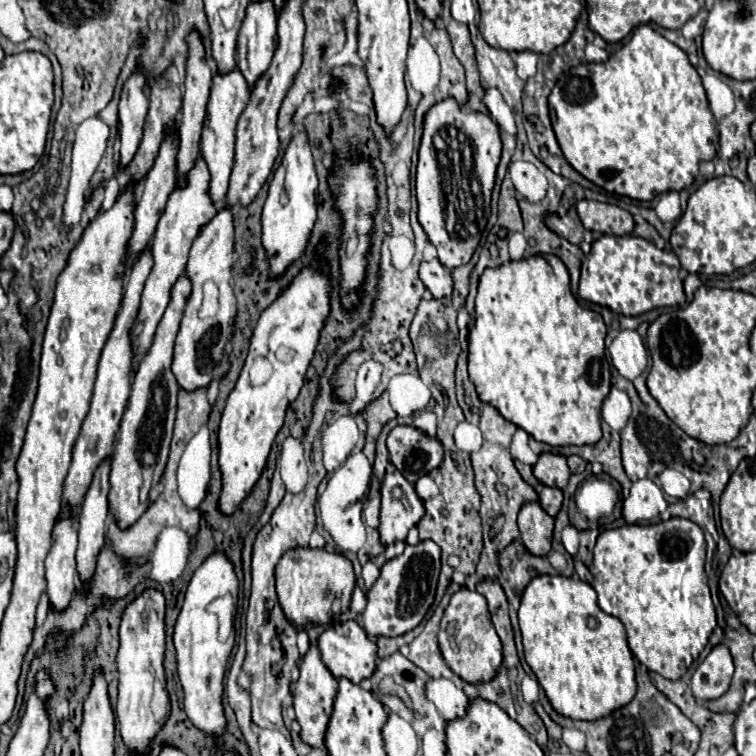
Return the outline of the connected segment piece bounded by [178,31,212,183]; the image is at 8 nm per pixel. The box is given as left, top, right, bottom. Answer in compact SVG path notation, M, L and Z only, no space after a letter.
M190 31L186 35L188 57L186 57L186 77L184 77L184 97L182 97L182 123L178 127L180 135L180 151L178 151L178 183L184 183L184 171L192 169L196 155L200 153L200 133L204 123L204 107L208 103L208 87L212 85L212 69L206 63L206 51L202 43L202 35L198 31Z

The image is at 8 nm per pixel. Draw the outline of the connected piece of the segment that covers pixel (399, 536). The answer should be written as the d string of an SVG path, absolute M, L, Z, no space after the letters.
M388 473L382 483L382 509L380 509L380 541L390 545L406 541L408 531L422 519L424 505L414 487L398 473Z

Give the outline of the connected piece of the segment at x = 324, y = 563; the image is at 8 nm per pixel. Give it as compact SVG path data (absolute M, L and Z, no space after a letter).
M290 549L282 555L276 565L276 593L286 619L296 629L306 629L306 625L328 625L334 615L334 603L338 603L340 613L350 605L350 597L356 585L352 563L334 551L326 549Z

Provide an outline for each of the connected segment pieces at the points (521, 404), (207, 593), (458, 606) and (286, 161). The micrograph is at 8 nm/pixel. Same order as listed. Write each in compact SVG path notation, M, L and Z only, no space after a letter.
M532 255L528 259L510 261L506 265L486 269L480 277L478 295L476 295L476 323L470 331L468 343L470 343L470 355L468 355L468 373L470 379L476 383L478 395L484 403L492 403L500 415L514 425L522 427L526 433L530 433L536 441L544 441L548 445L584 445L584 443L596 443L602 435L600 431L600 407L604 397L610 393L610 367L604 355L604 337L606 337L606 325L600 313L594 313L590 309L584 309L578 305L570 291L570 275L566 265L556 255Z
M212 553L196 571L188 585L186 599L174 629L174 645L178 653L178 677L184 689L184 707L186 715L194 727L212 737L222 737L226 731L226 715L222 709L222 691L224 691L224 673L228 665L230 651L234 647L234 637L228 641L218 641L218 621L212 613L204 611L214 599L230 593L238 597L238 577L234 573L232 561L226 553Z
M470 589L452 595L440 623L440 651L446 665L466 683L488 683L496 677L502 663L502 643L494 631L486 599Z
M296 129L286 147L280 167L274 171L268 189L268 199L264 203L264 213L262 213L262 229L264 229L262 243L266 247L274 277L282 275L286 267L292 261L296 261L306 249L310 231L316 221L316 187L318 187L318 179L316 179L306 131Z

